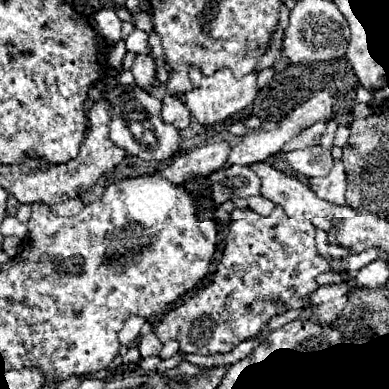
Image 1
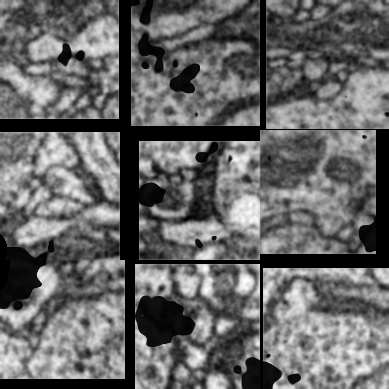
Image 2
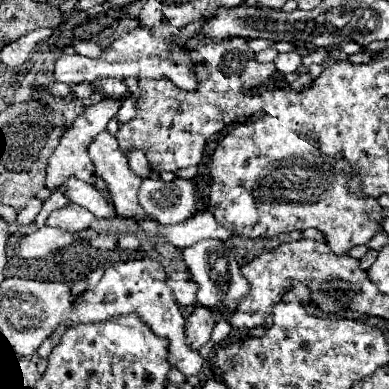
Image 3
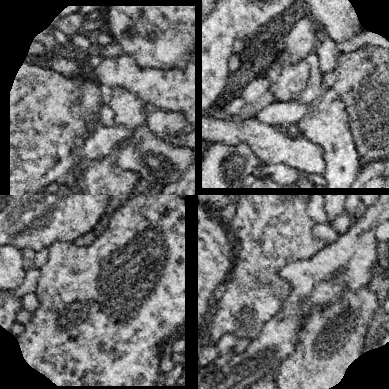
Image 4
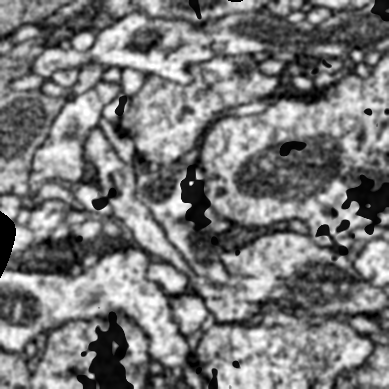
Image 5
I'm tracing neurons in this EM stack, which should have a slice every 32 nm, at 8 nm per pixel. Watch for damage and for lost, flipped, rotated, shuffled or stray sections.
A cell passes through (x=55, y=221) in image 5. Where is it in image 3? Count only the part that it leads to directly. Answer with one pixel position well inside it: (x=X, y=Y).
(x=71, y=218)

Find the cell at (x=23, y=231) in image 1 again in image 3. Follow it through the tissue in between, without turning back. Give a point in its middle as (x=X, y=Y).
(x=379, y=241)

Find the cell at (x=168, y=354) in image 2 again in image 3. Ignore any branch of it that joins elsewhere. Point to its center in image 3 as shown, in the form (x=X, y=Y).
(x=102, y=380)

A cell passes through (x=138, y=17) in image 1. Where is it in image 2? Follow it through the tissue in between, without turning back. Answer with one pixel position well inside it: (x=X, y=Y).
(x=181, y=373)

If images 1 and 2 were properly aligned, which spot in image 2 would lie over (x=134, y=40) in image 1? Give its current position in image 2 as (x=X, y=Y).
(x=200, y=361)

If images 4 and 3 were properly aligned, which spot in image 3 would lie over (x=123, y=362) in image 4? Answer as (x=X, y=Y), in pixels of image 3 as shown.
(x=344, y=101)

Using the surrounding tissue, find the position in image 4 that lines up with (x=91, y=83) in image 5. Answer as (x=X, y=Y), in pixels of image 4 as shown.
(x=350, y=207)

